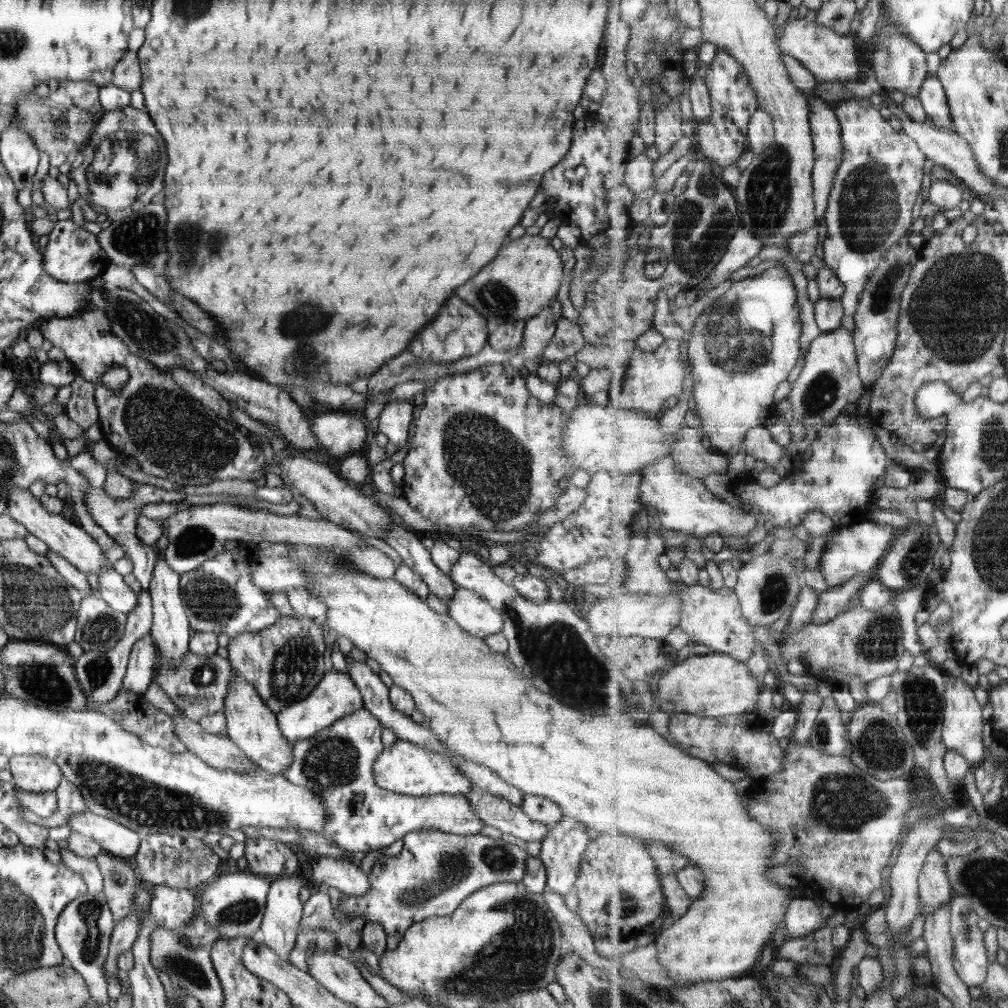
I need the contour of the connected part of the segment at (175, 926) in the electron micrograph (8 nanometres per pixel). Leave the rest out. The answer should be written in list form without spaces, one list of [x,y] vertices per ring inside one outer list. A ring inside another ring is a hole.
[[[164,885],[148,886],[151,893],[149,913],[152,920],[171,931],[180,931],[194,917],[196,894],[191,889]]]

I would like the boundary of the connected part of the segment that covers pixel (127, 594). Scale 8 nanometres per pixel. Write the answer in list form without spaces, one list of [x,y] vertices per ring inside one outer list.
[[[111,565],[98,575],[98,586],[99,596],[118,612],[127,615],[137,605],[137,595]]]

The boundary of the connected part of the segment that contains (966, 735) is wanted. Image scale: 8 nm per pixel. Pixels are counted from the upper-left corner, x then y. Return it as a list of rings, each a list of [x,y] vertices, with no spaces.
[[[947,674],[946,681],[948,683],[948,691],[946,691],[948,709],[945,715],[944,740],[951,749],[967,756],[974,768],[982,766],[989,756],[986,742],[984,742],[984,724],[986,724],[984,706],[976,696],[976,687],[972,686],[968,680],[956,678],[950,674]]]

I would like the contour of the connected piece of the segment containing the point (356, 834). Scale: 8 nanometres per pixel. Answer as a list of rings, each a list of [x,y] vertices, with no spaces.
[[[360,708],[307,740],[293,744],[292,764],[282,772],[288,783],[305,786],[323,800],[327,819],[323,832],[345,851],[380,851],[409,832],[441,830],[457,835],[475,835],[484,828],[466,795],[401,795],[381,789],[372,778],[374,761],[383,751],[383,726],[368,710]]]

